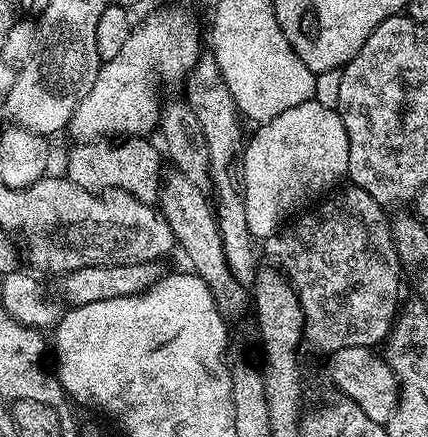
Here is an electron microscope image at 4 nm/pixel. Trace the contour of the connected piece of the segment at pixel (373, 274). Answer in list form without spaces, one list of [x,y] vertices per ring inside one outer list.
[[[347,186],[333,190],[327,198],[320,201],[325,203],[318,204],[313,211],[305,210],[301,219],[293,218],[285,222],[279,231],[267,236],[265,243],[268,244],[264,247],[265,253],[272,255],[271,262],[287,276],[297,293],[297,299],[304,311],[303,338],[307,346],[325,353],[351,347],[375,348],[383,344],[396,321],[398,304],[401,302],[402,264],[394,249],[389,212],[361,187]]]

